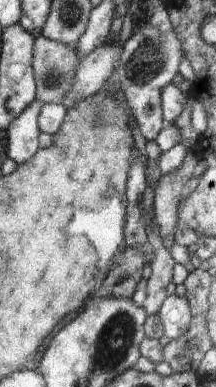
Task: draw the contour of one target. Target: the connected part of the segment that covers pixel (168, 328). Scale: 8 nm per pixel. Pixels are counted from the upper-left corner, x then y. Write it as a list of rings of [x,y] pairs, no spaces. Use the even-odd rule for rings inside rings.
[[[168,296],[159,309],[163,332],[168,339],[175,340],[187,333],[191,322],[191,309],[185,297]]]

